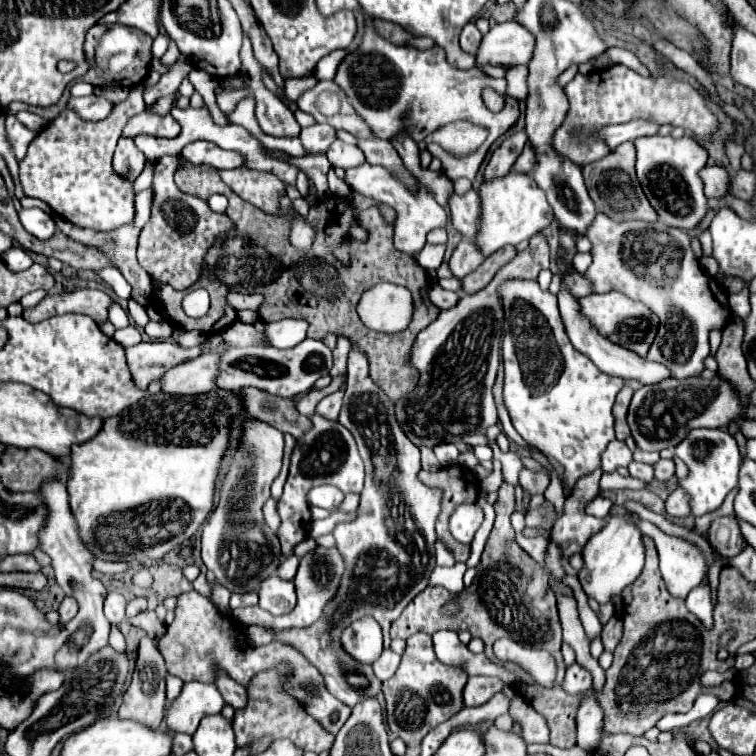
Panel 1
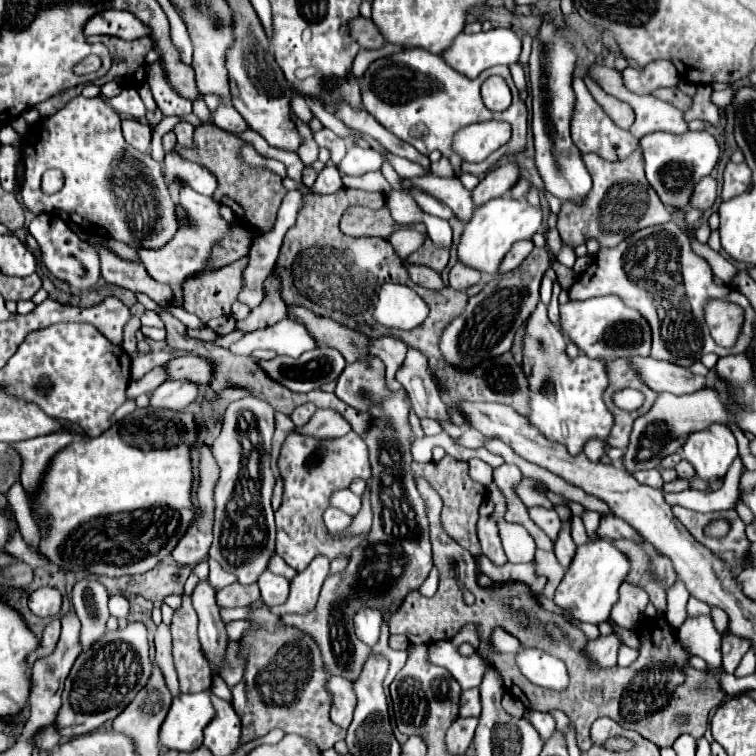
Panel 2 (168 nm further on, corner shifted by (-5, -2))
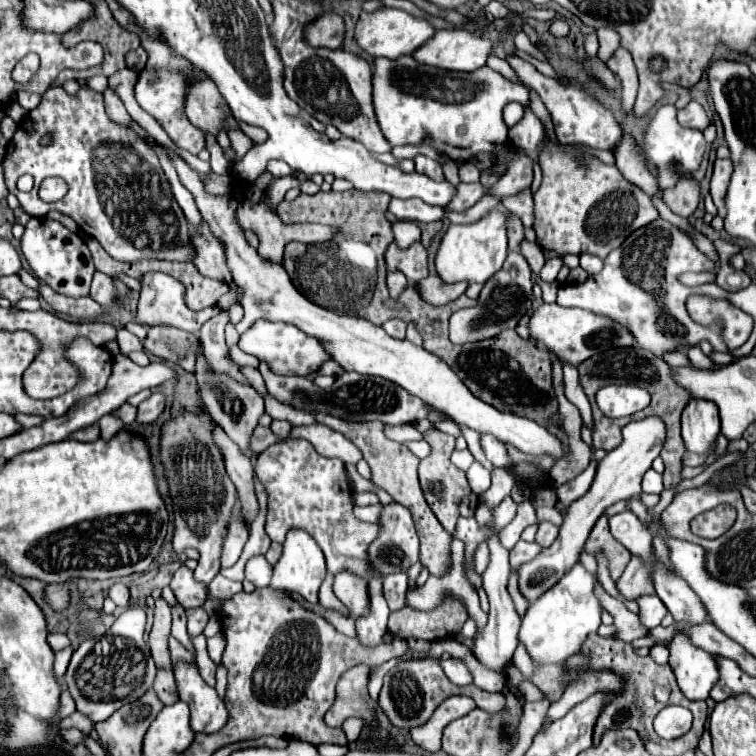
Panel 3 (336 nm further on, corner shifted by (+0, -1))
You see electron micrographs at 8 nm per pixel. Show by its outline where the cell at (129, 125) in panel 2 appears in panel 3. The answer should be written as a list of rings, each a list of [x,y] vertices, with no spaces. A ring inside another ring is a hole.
[[[107,89],[107,91],[103,93],[103,97],[105,97],[105,111],[107,111],[109,119],[113,119],[113,123],[117,123],[117,125],[131,127],[133,119],[131,119],[131,117],[129,117],[129,113],[125,111],[125,107],[123,107],[121,99],[119,99],[111,89]]]

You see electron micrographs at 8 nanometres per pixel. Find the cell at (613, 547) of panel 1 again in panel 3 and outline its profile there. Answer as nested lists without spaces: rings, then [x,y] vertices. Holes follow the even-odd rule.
[[[575,563],[567,575],[561,577],[541,599],[529,603],[523,617],[519,641],[527,647],[527,653],[539,663],[561,663],[577,649],[581,649],[585,637],[595,633],[601,625],[601,603],[595,595],[595,575],[589,573],[581,563]]]

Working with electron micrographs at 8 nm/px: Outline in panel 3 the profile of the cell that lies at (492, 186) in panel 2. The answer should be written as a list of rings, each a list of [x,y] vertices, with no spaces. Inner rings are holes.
[[[459,183],[457,185],[457,195],[449,203],[449,207],[455,209],[455,211],[465,211],[473,203],[477,203],[485,193],[487,193],[487,189],[481,183]]]

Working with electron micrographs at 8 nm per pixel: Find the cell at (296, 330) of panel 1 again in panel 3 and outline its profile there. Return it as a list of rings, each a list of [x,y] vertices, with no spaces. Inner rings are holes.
[[[257,321],[249,331],[245,331],[239,339],[239,347],[245,353],[255,355],[257,359],[265,359],[271,369],[279,375],[309,375],[317,371],[317,367],[329,357],[321,343],[305,333],[301,333],[297,327],[287,323],[271,323],[271,321]]]

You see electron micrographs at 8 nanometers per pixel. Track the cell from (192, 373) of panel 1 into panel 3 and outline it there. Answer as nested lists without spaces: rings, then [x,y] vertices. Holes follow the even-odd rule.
[[[153,393],[149,399],[145,399],[141,405],[139,405],[139,413],[137,413],[137,421],[141,423],[151,423],[155,421],[161,411],[165,409],[165,395],[163,393]]]

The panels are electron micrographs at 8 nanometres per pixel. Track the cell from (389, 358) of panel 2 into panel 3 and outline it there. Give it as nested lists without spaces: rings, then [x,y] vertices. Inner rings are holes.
[[[391,319],[383,325],[383,329],[391,335],[391,337],[397,337],[397,339],[403,339],[405,337],[405,329],[407,329],[407,323],[399,321],[399,319]]]

